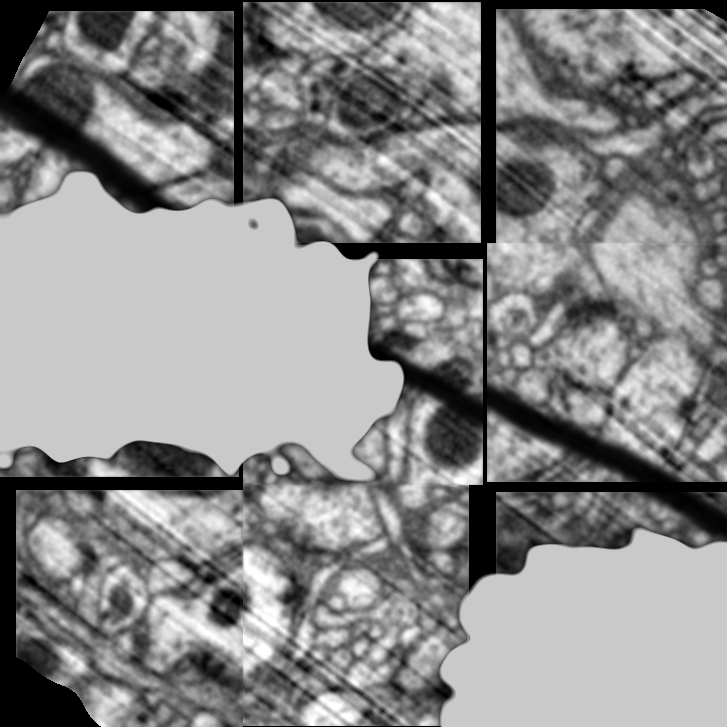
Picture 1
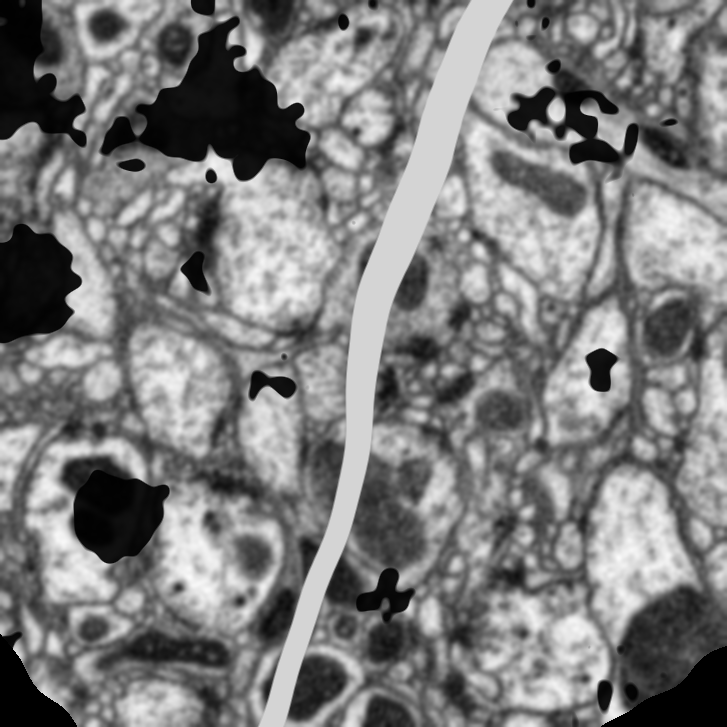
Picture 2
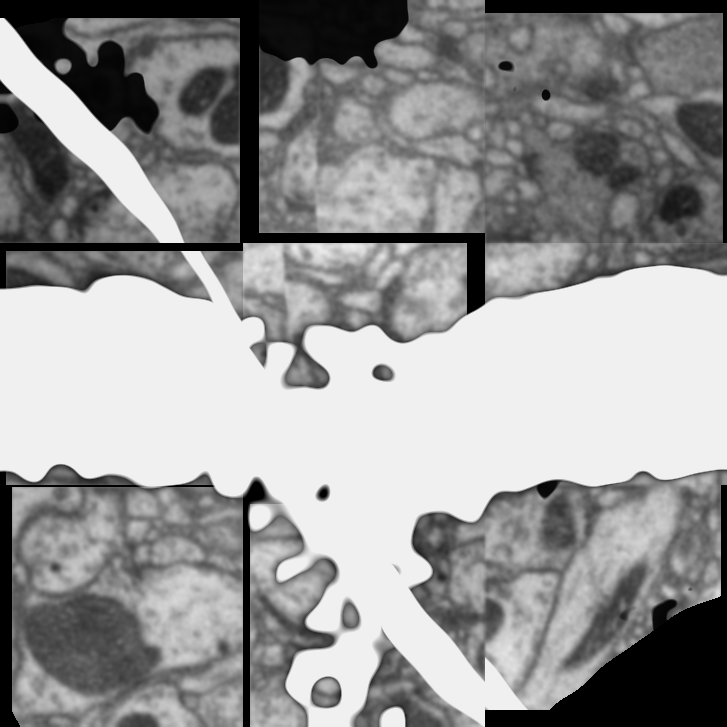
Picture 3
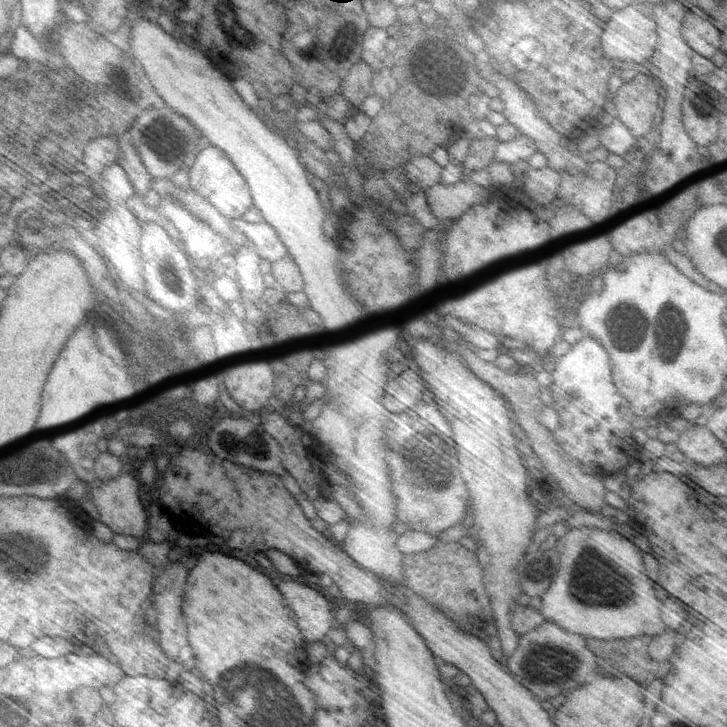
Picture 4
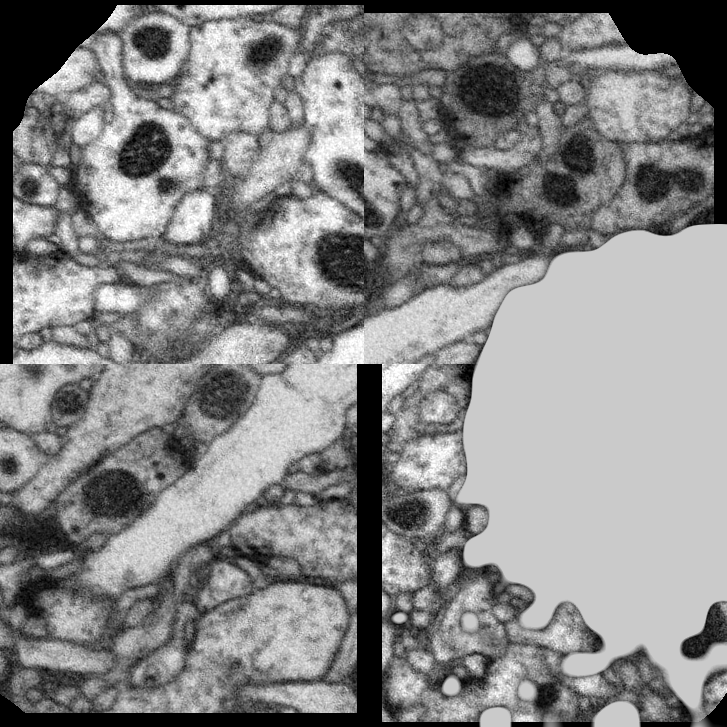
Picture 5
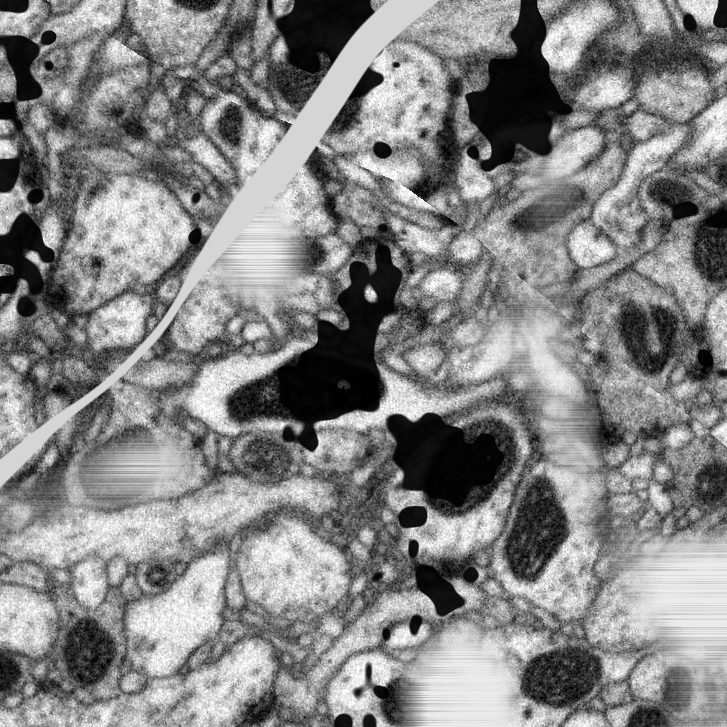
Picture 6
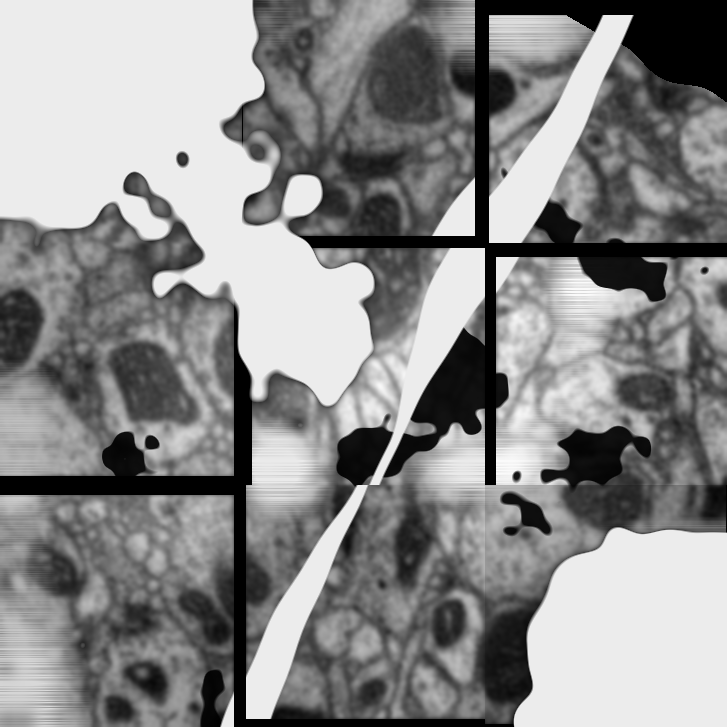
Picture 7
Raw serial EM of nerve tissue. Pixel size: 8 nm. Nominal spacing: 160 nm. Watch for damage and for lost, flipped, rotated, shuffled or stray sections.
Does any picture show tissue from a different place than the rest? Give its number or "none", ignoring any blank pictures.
none

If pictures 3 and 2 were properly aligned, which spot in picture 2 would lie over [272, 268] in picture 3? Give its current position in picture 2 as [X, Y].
[284, 431]

